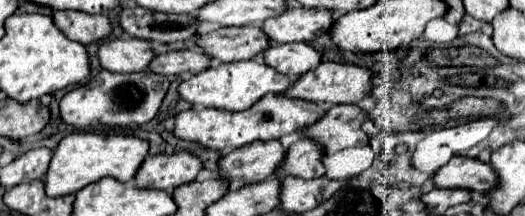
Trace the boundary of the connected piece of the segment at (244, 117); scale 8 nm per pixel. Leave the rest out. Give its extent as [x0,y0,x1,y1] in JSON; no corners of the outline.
[174,93,326,151]

